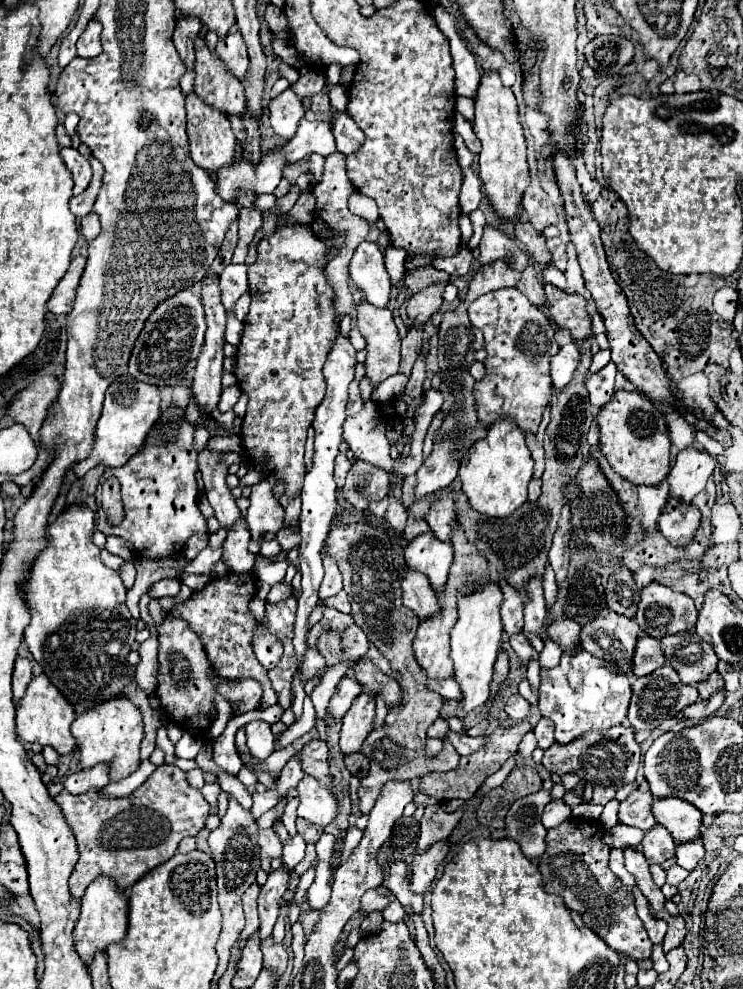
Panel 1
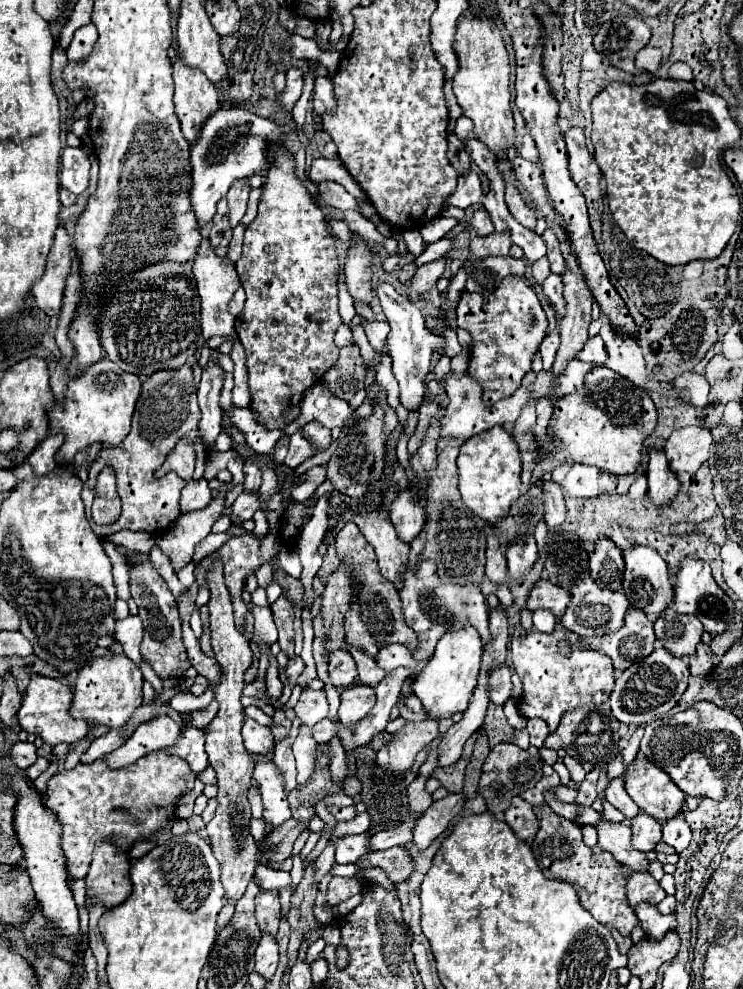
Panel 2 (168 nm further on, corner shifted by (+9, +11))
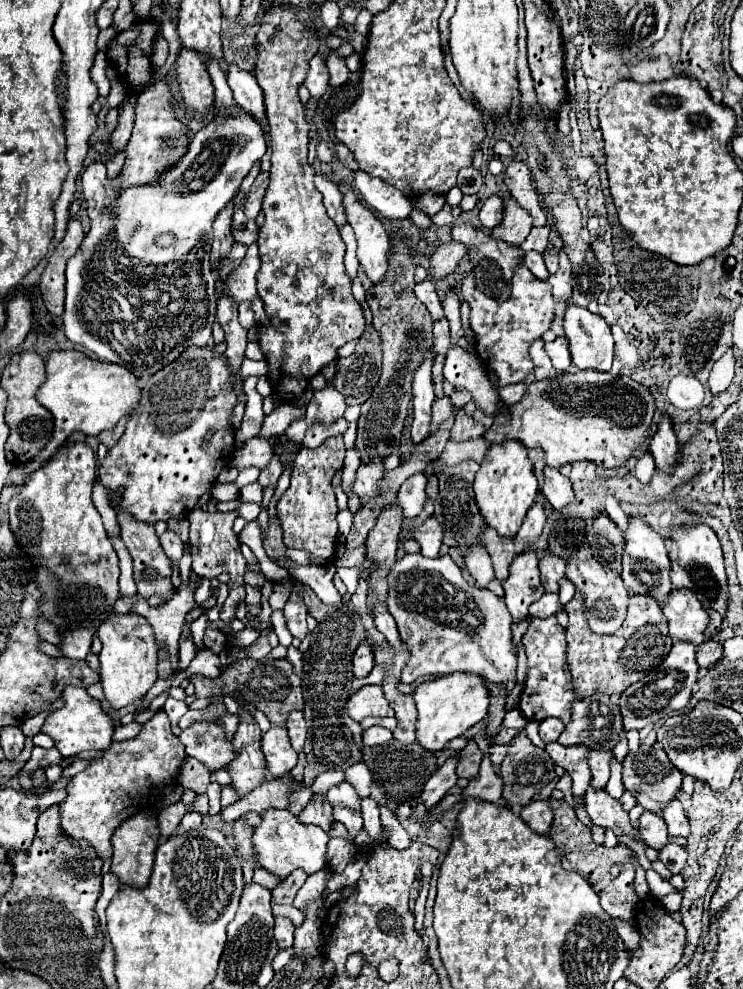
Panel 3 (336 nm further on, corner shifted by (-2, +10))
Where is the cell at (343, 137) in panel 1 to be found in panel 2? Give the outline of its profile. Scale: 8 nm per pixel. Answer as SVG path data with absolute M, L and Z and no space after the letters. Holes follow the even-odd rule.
M316 77L312 103L314 103L314 113L318 113L318 115L324 115L326 111L336 107L334 91L332 91L332 81L328 77Z

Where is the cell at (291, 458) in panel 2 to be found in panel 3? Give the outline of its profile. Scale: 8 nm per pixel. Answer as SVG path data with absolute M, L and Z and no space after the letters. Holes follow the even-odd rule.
M343 436L327 438L317 448L301 446L291 472L291 486L277 502L277 518L281 520L283 540L291 548L303 548L309 552L315 564L329 564L337 542L337 502L331 488L333 472L343 466L345 446Z

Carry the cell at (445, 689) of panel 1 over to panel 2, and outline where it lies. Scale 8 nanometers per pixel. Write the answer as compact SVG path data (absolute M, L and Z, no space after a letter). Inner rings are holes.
M388 643L384 645L376 655L376 665L384 669L386 673L394 671L396 667L408 667L414 671L414 675L422 669L422 663L416 663L414 657L408 653L408 647L400 643Z

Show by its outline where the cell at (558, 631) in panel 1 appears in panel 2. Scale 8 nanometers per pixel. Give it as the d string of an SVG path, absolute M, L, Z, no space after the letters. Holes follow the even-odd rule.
M540 579L534 583L534 587L530 589L526 607L536 611L536 609L550 609L556 617L560 617L560 613L564 613L568 605L568 591L562 589L560 585L552 583L550 579Z

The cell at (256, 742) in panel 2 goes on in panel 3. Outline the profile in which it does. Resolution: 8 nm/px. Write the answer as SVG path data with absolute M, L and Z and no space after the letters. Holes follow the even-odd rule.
M271 728L261 736L261 750L267 760L267 770L273 776L289 772L297 762L297 752L291 748L285 728Z

